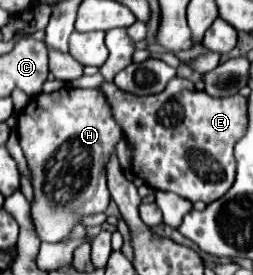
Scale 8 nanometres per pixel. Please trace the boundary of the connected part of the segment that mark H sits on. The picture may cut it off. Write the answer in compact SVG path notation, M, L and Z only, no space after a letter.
M60 88L52 94L32 96L30 104L18 118L18 138L32 172L34 202L30 206L30 216L40 242L66 240L72 230L82 224L84 216L106 212L110 202L110 192L106 188L106 162L122 136L122 128L116 124L112 108L98 88Z

